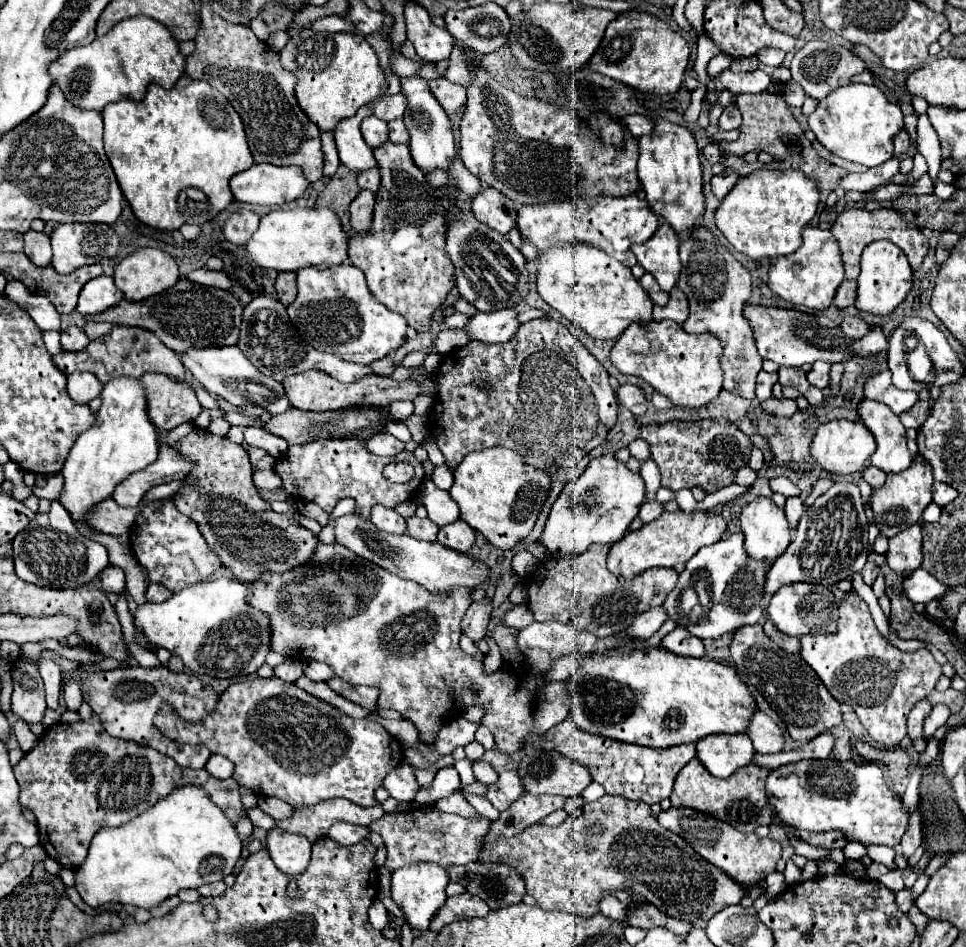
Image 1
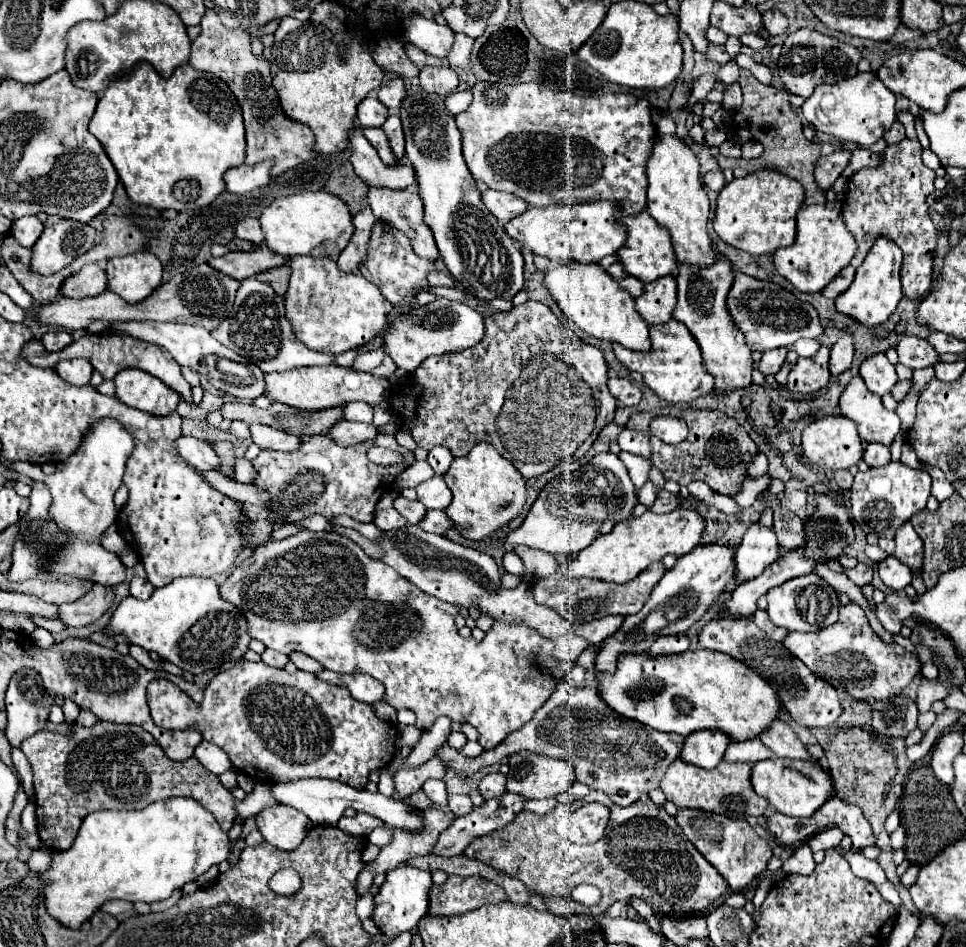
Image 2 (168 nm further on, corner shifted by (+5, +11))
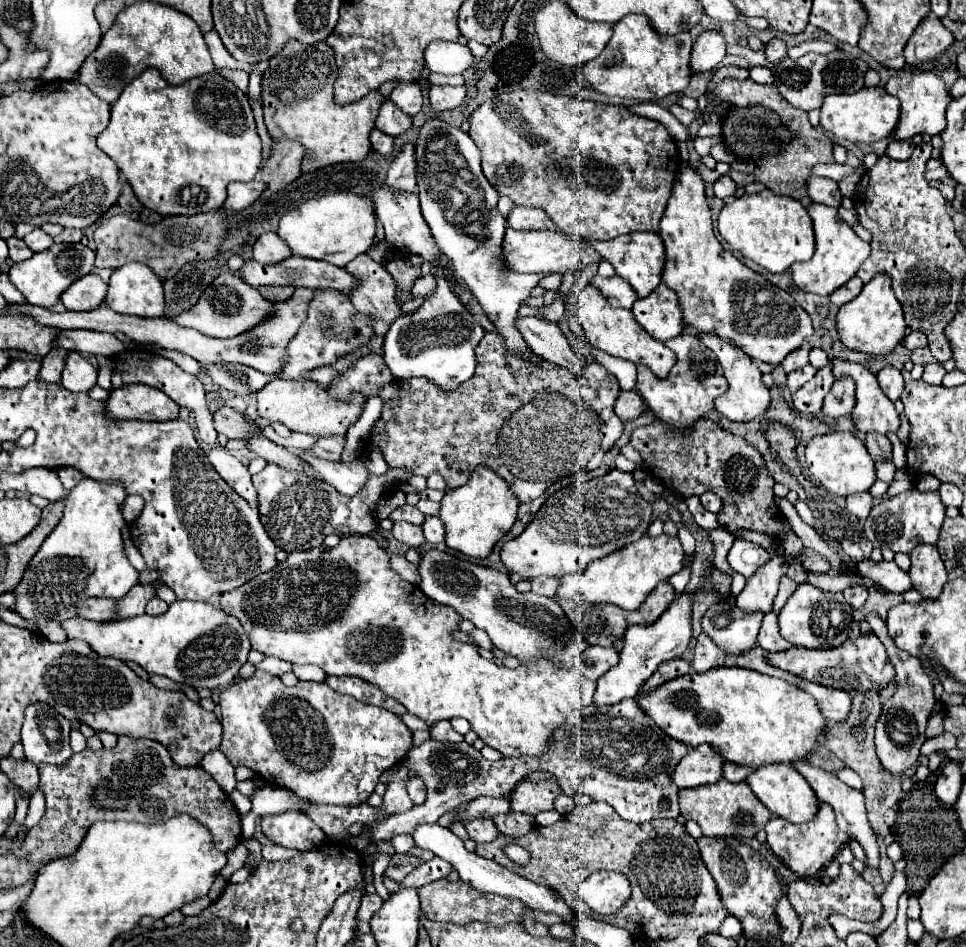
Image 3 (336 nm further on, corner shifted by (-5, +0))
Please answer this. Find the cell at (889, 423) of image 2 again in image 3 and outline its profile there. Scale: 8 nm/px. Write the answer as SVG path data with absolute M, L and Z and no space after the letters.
M830 359L834 379L850 377L856 385L856 407L852 411L852 421L856 429L866 435L870 431L886 435L888 431L896 431L900 425L894 403L884 395L876 377L862 367L860 363Z

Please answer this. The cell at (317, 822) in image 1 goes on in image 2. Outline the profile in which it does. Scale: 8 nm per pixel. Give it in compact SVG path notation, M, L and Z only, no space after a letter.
M96 722L90 728L84 728L80 724L68 724L70 734L58 734L58 732L38 732L30 736L30 740L24 740L20 744L22 752L26 754L32 772L34 772L34 802L38 808L38 834L44 846L52 852L68 850L78 834L78 828L82 820L94 812L94 810L140 810L156 800L166 800L174 796L188 796L198 800L206 810L210 810L216 820L220 822L222 830L228 832L236 818L250 818L262 812L268 806L276 806L278 800L274 800L274 794L270 792L270 784L256 784L254 792L248 794L244 800L238 800L232 796L228 788L222 786L220 778L212 772L208 772L196 758L188 758L182 762L170 760L164 750L156 742L148 742L148 734L140 726L130 724L110 724L110 722Z

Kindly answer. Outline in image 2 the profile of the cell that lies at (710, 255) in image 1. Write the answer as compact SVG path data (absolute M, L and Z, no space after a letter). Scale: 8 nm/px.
M718 252L710 268L690 268L690 264L678 264L676 282L678 282L678 304L674 308L674 320L686 324L686 328L696 338L702 348L702 358L706 370L714 376L714 390L726 394L734 388L748 388L752 384L754 360L746 344L746 336L738 332L730 312L726 312L726 296L734 278L734 264Z

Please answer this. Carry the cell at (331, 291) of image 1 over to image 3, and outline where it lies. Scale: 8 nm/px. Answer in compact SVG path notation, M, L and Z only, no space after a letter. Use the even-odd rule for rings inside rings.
M316 291L316 297L310 301L308 319L302 323L296 337L288 343L288 351L286 351L288 359L284 359L286 367L280 371L278 379L300 379L302 373L306 371L312 371L322 365L334 365L338 357L366 345L372 337L374 337L372 321L354 309L348 295L340 291ZM328 313L330 317L326 317ZM320 321L326 321L332 325L332 331L328 335L322 333Z

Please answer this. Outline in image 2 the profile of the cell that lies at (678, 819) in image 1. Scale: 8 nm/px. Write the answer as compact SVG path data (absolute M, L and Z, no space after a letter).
M692 808L678 810L674 818L684 830L686 838L726 878L728 886L734 892L748 888L756 880L756 876L766 870L766 864L772 858L772 846L764 838L760 838L746 820L732 820L720 814L708 814Z

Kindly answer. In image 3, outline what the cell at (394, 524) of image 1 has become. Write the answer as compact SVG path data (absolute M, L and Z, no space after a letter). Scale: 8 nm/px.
M396 521L392 533L394 533L394 537L396 537L398 541L402 541L402 543L414 547L414 549L418 549L418 547L422 547L422 545L426 543L424 533L422 533L422 527L412 525L412 523L408 523L408 521Z

